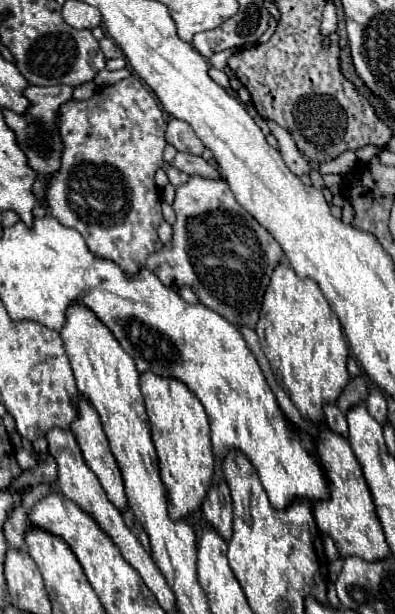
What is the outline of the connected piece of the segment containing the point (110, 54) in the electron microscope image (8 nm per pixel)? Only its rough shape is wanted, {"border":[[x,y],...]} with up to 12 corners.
{"border":[[104,37],[100,41],[100,49],[106,59],[122,57],[120,47],[110,39]]}

